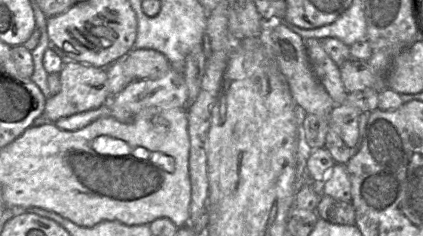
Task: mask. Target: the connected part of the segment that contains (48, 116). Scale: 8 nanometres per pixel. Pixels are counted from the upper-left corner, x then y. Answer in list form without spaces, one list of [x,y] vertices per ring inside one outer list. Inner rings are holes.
[[[74,60],[64,63],[59,72],[61,89],[56,95],[46,98],[43,116],[48,122],[71,116],[76,113],[97,109],[110,99],[108,78],[105,68],[76,62]]]

